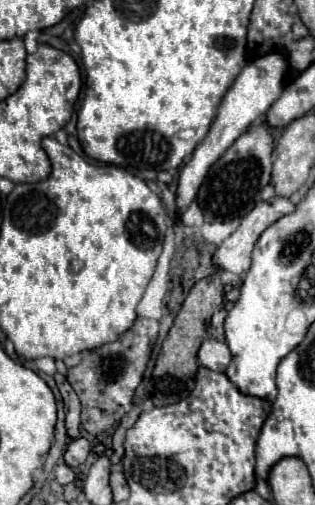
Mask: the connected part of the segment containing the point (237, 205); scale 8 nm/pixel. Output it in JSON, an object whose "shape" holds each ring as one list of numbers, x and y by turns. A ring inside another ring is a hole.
{"shape":[[266,121,260,125,252,125,228,151,212,165,202,191,200,191,200,207,204,209,206,221,226,221,236,219,252,211,252,207,260,201,260,191,270,183,272,171,272,151,274,151,274,137]]}

